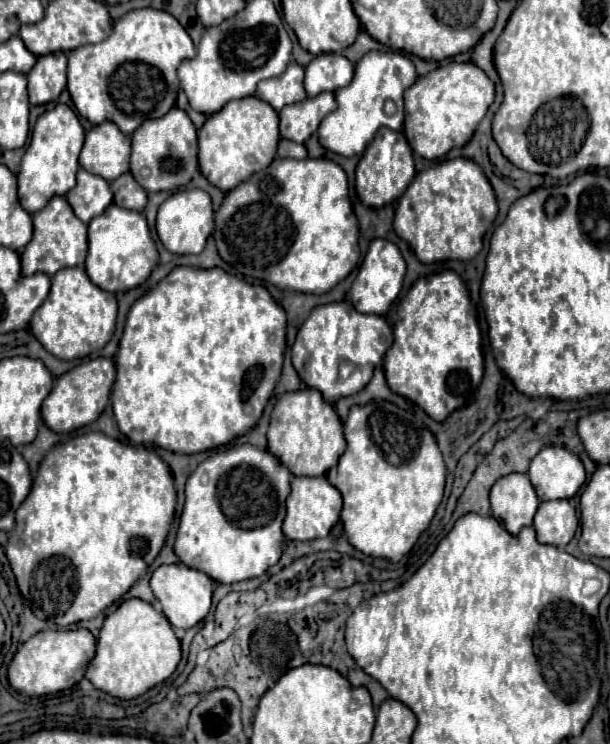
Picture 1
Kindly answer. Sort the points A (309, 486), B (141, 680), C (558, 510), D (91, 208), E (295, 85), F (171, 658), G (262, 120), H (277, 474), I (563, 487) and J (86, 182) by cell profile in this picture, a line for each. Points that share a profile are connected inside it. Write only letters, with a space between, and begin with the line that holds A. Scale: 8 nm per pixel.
A
B F
C
D J
E
G
H
I

